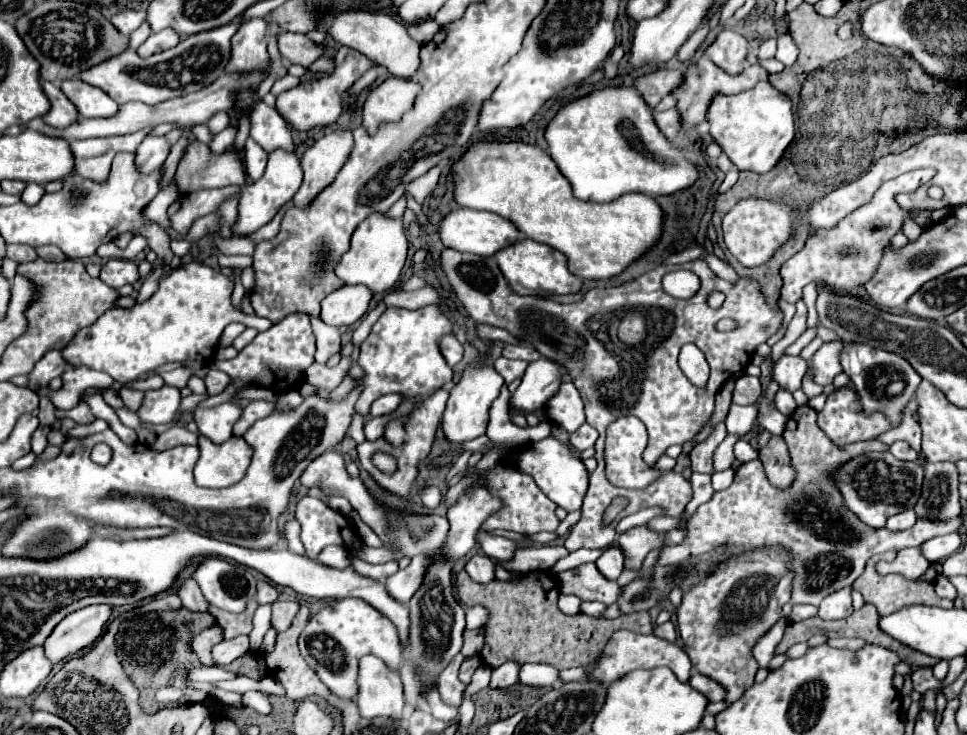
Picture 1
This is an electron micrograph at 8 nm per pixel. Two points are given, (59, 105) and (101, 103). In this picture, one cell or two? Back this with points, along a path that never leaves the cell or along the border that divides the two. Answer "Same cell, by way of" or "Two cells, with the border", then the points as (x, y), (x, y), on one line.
Two cells, with the border (59, 85), (64, 95), (76, 106), (79, 117)

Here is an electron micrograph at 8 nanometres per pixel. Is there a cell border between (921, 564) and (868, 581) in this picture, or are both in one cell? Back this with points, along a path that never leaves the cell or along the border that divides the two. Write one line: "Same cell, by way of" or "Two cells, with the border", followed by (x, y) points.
Two cells, with the border (897, 552), (896, 558), (892, 562), (881, 560), (876, 563), (878, 573), (882, 575), (897, 573), (906, 577), (906, 579), (918, 579)

